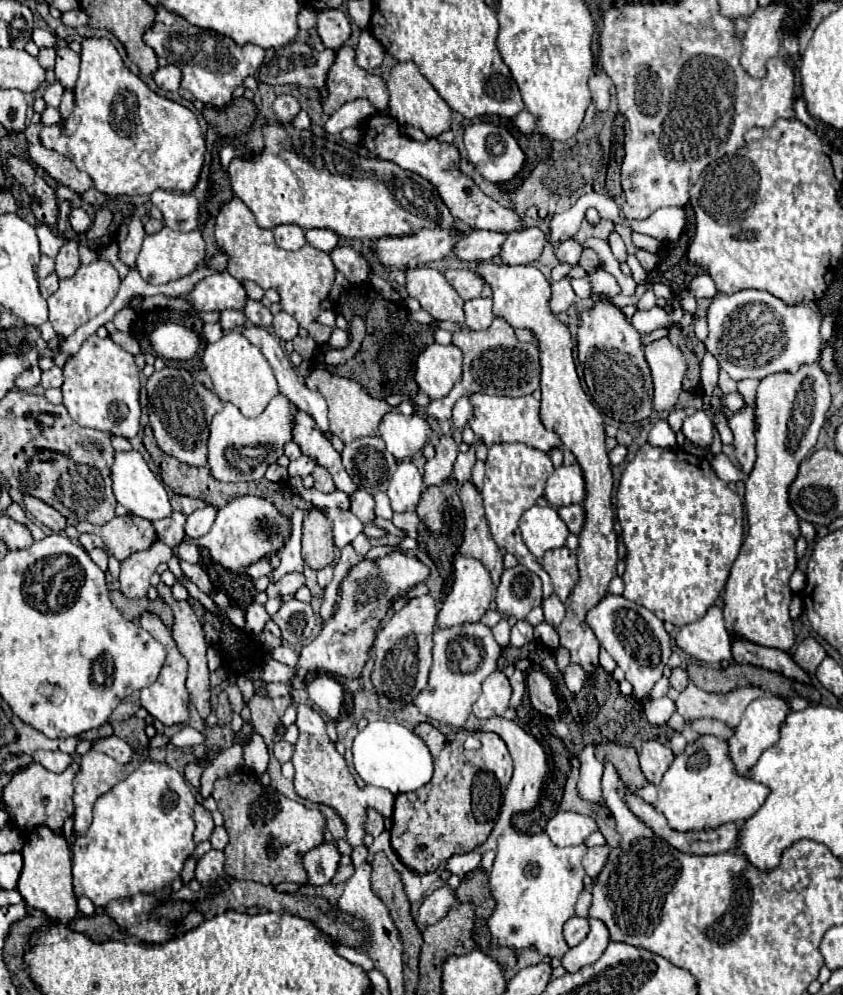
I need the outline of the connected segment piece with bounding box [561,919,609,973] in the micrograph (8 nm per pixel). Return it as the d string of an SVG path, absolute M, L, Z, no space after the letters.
M589 919L589 925L591 925L589 935L577 947L571 947L561 959L561 965L565 967L567 973L575 973L585 965L595 963L609 945L607 927L597 919Z

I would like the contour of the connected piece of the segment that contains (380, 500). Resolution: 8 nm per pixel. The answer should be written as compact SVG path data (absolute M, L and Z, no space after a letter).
M377 493L373 499L375 499L375 515L383 517L383 519L391 519L393 511L389 505L389 497L385 493Z

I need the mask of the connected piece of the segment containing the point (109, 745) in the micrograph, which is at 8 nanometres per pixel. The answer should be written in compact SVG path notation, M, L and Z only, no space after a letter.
M115 735L95 739L91 749L105 753L105 755L113 757L113 759L119 761L119 763L129 763L129 761L131 761L131 755L133 755L133 747L131 747L127 741L115 737Z

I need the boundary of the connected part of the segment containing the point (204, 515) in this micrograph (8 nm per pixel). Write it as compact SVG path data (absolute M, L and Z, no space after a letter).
M211 505L191 513L187 517L187 525L185 525L187 537L201 537L201 535L205 535L211 529L213 521L215 521L215 513L217 513L217 509L211 507Z

